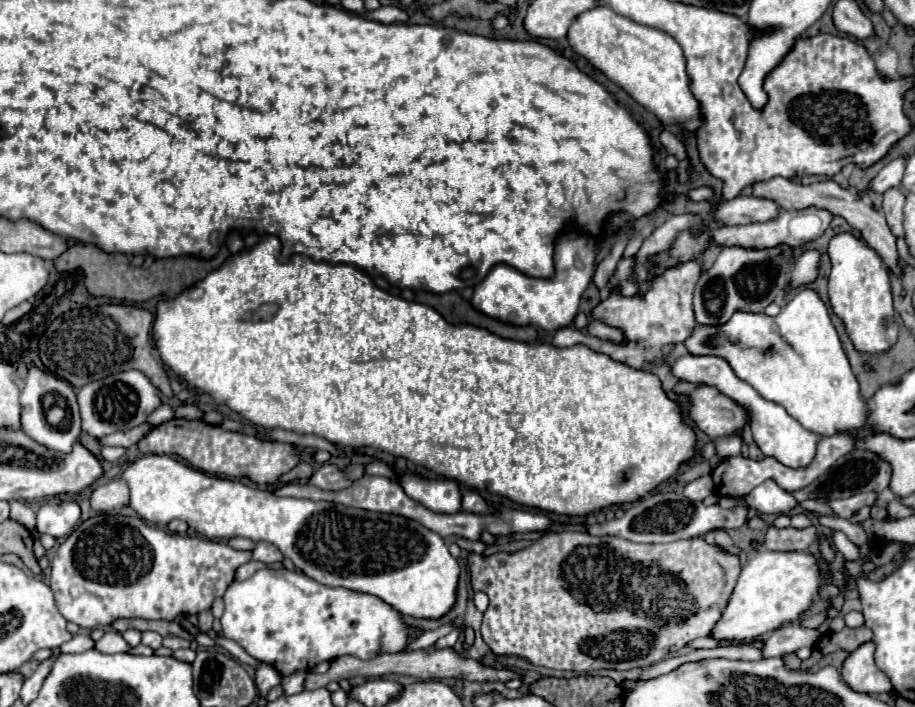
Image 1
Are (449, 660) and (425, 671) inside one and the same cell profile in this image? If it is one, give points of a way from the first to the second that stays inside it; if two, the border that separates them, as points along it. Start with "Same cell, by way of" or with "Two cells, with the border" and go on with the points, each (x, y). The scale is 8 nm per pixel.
Same cell, by way of (427, 662)

